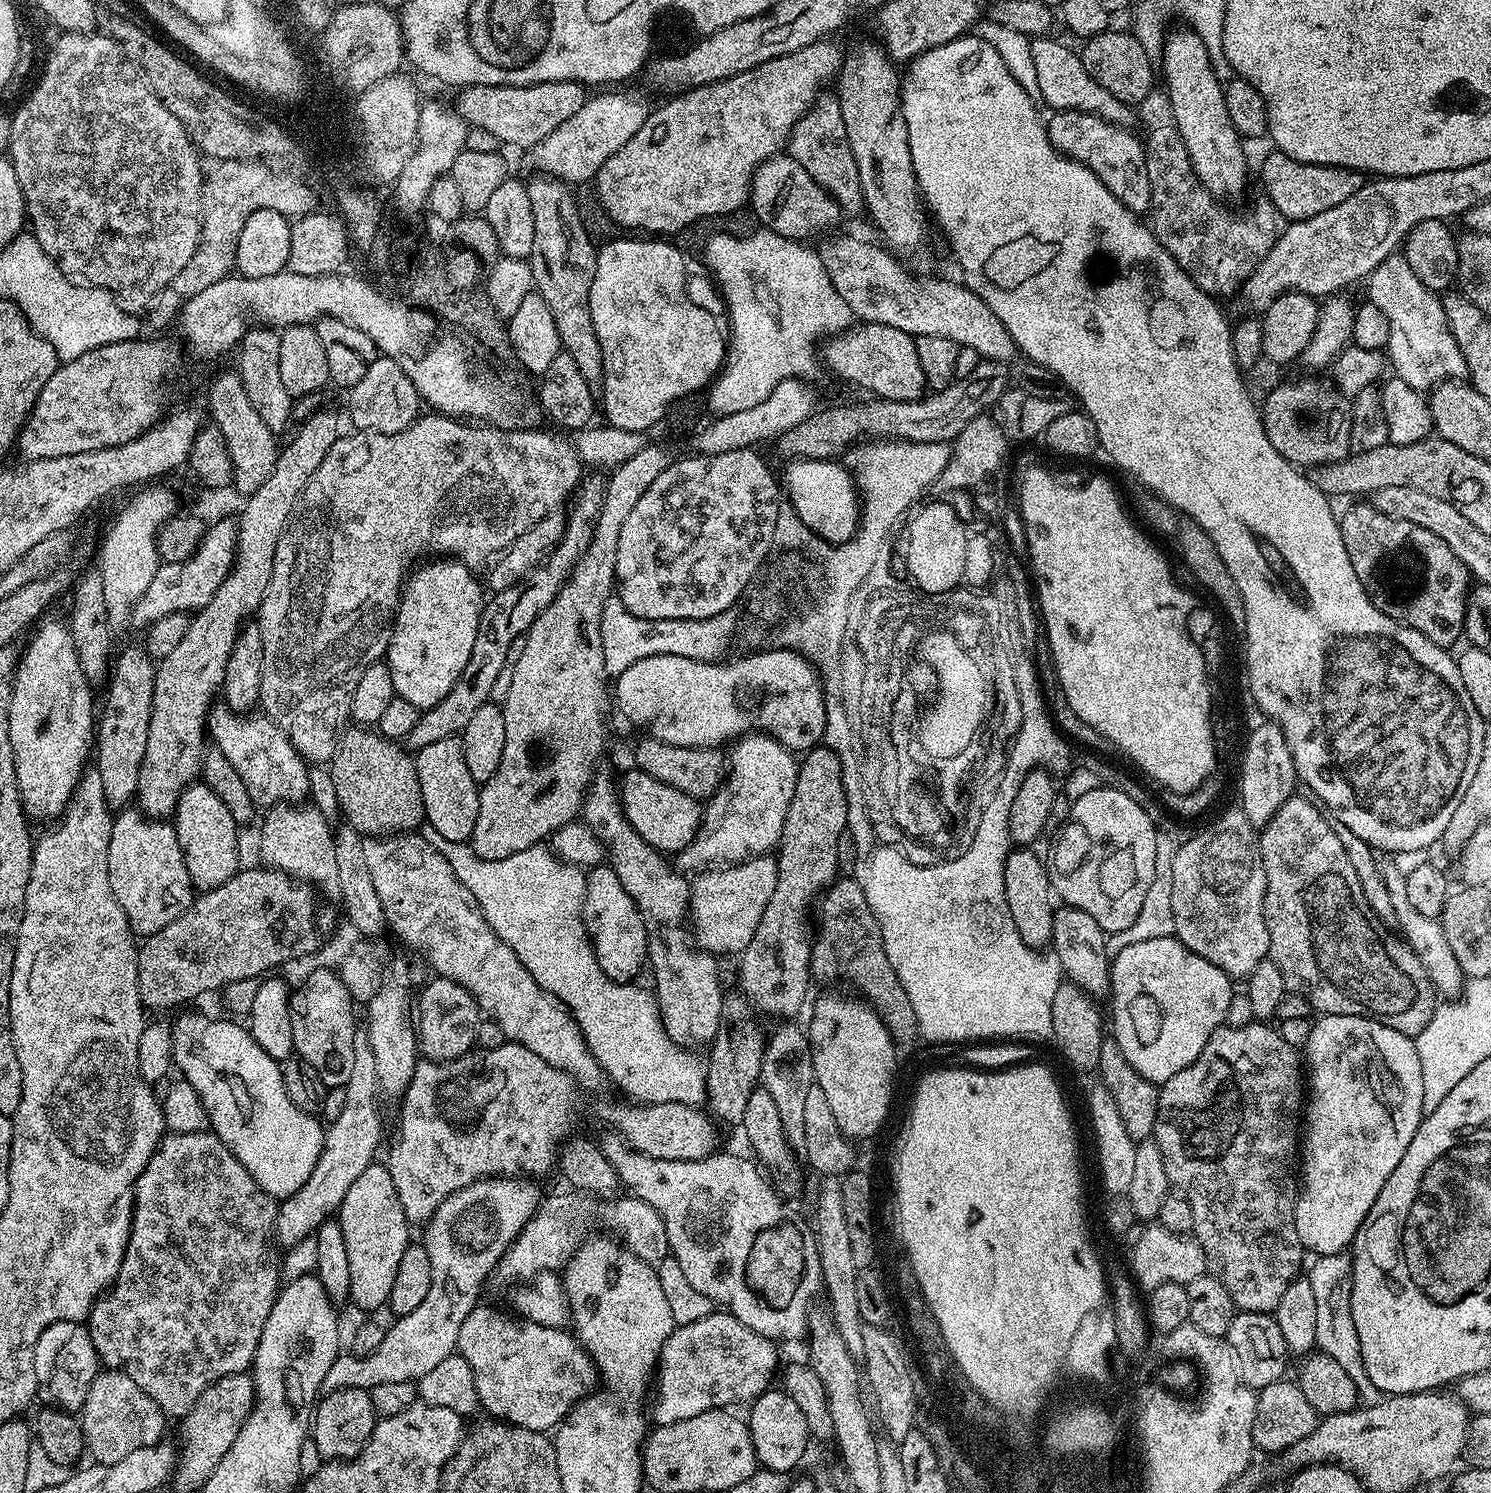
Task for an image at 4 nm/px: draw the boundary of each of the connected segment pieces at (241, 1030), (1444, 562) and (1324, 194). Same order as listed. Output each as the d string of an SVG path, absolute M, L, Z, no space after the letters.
M208 1016L178 1017L176 1024L171 1025L172 1059L175 1067L180 1067L179 1075L200 1095L201 1104L214 1125L216 1137L227 1146L230 1154L234 1154L234 1158L238 1158L238 1162L242 1162L242 1166L246 1166L246 1170L250 1170L254 1182L262 1186L266 1195L283 1198L297 1192L306 1178L310 1178L310 1170L314 1170L318 1154L322 1154L326 1128L313 1113L304 1112L296 1108L294 1102L290 1102L281 1065L270 1058L270 1054L266 1054L258 1042L254 1042L252 1033L243 1023L228 1019L230 1020L211 1020Z
M1356 502L1345 516L1339 517L1342 542L1346 546L1346 554L1350 554L1350 566L1354 566L1354 574L1362 582L1366 594L1382 610L1382 614L1390 614L1398 622L1418 630L1430 642L1452 646L1456 639L1464 636L1464 615L1470 587L1468 567L1460 561L1458 554L1438 538L1438 534L1430 534L1422 526L1414 526L1414 522L1402 522L1402 518L1394 518L1376 511L1368 502Z
M1272 150L1272 153L1261 162L1260 180L1264 183L1263 195L1288 222L1314 218L1314 214L1322 214L1322 210L1339 206L1366 183L1365 177L1353 168L1298 162L1279 150Z

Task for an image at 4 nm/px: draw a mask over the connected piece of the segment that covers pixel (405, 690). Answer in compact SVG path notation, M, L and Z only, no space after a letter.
M432 560L420 567L402 590L386 663L396 696L419 710L427 710L450 694L457 678L466 670L486 595L482 584L480 589L476 581L477 573L459 561Z

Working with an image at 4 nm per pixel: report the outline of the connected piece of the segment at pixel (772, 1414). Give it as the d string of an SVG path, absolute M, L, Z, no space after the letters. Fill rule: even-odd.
M767 1390L751 1401L746 1423L756 1451L756 1459L761 1469L770 1472L788 1474L791 1468L805 1459L810 1448L810 1433L806 1426L806 1414L802 1414L802 1406L790 1398L782 1390Z

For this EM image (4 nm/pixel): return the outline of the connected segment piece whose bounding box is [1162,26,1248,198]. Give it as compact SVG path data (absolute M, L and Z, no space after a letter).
M1187 26L1179 27L1162 40L1162 84L1168 87L1168 100L1172 103L1171 123L1175 124L1182 142L1186 142L1194 174L1198 174L1202 186L1217 198L1240 196L1248 180L1248 160L1240 145L1242 138L1226 111L1224 84L1214 74L1210 54L1206 54L1200 35Z

